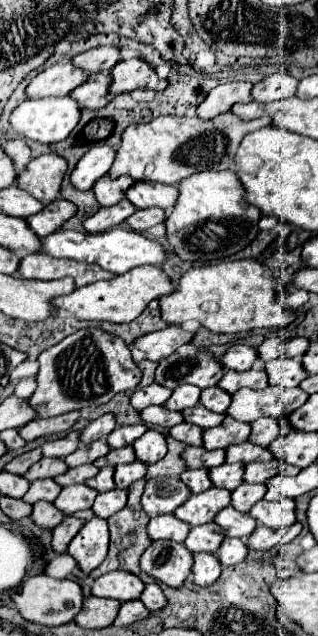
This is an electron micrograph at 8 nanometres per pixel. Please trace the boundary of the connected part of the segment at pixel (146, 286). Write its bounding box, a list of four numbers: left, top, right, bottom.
[53,267,175,323]

